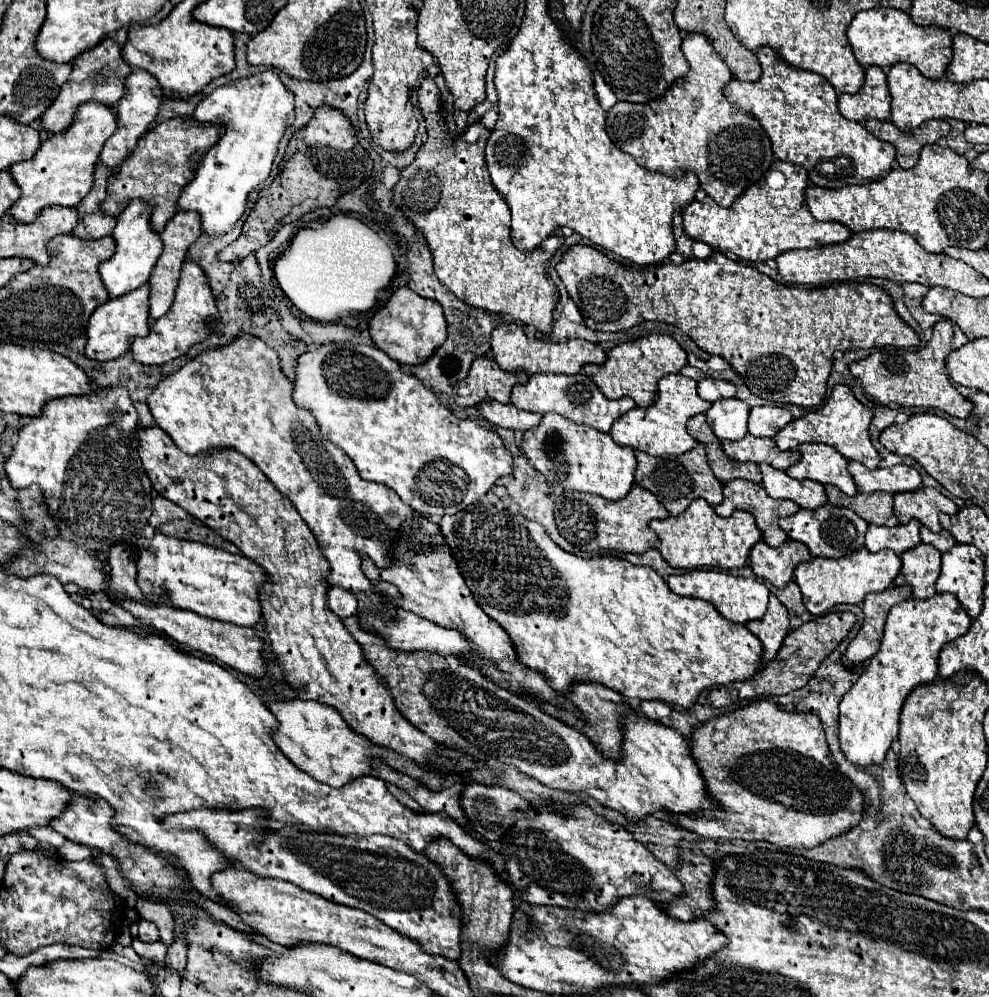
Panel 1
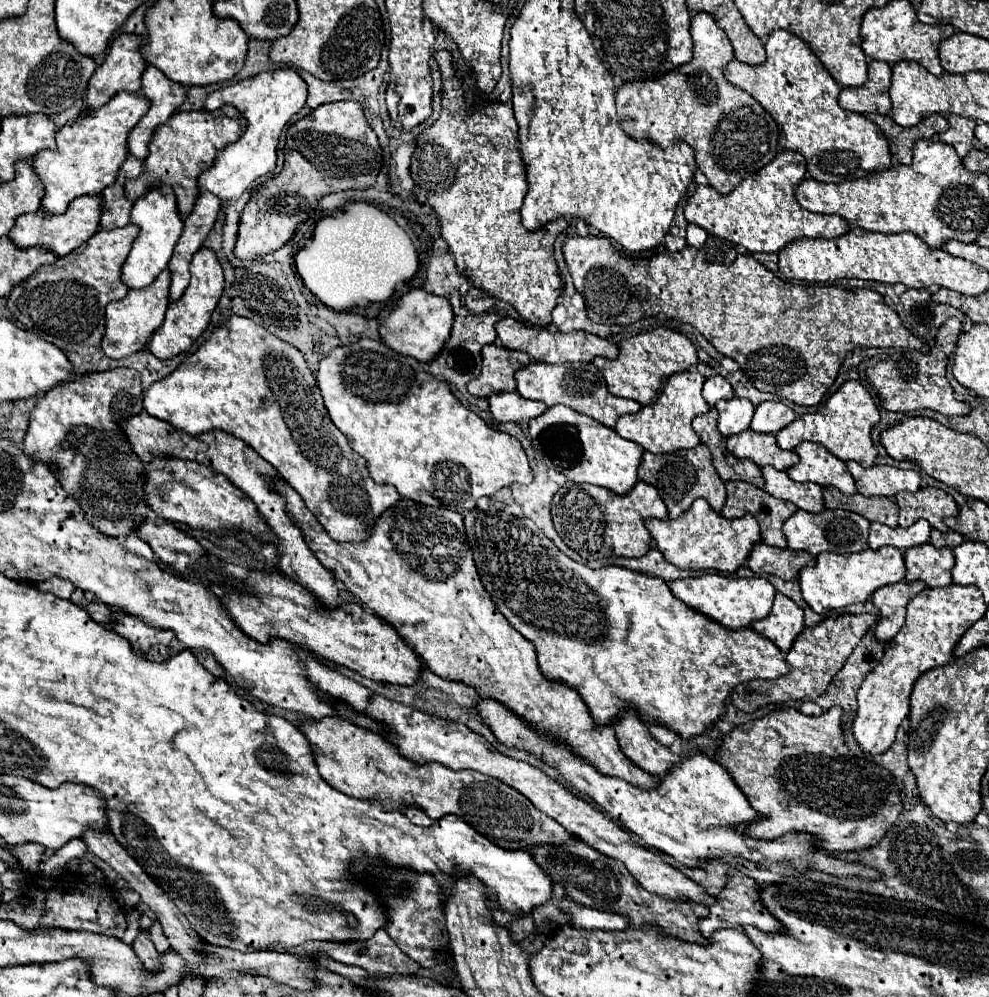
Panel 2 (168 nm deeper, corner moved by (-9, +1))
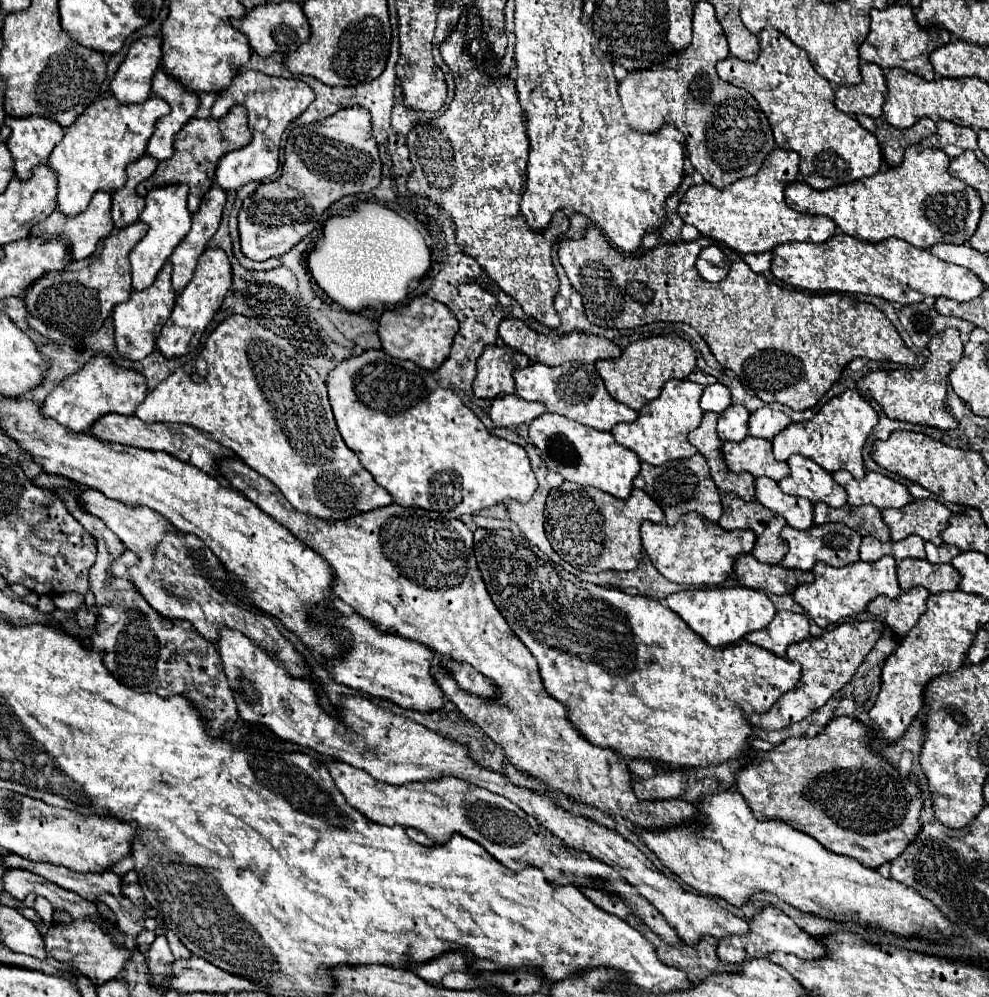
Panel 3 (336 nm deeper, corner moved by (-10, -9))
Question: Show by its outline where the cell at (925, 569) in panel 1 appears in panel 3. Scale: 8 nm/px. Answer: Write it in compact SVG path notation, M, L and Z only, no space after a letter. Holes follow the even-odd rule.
M904 559L898 563L898 583L902 591L912 587L924 587L930 593L956 591L960 583L960 573L950 565L932 565L926 559Z

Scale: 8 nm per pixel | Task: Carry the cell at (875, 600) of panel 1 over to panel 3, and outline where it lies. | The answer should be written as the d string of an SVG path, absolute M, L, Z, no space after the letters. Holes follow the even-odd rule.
M916 587L910 591L904 591L896 599L878 597L872 603L868 603L868 611L872 615L878 615L884 619L884 623L898 635L904 637L920 619L920 615L926 611L926 599L928 591L924 587Z

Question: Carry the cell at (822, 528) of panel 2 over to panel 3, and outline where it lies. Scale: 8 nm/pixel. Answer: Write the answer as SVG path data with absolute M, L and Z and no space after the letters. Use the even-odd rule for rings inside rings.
M824 523L824 525L814 525L806 531L794 529L794 527L784 527L782 529L782 539L788 543L788 553L782 561L784 567L788 569L812 569L814 563L824 561L832 567L844 567L850 563L856 563L860 557L860 543L862 543L862 535L852 531L850 527L844 527L840 523Z

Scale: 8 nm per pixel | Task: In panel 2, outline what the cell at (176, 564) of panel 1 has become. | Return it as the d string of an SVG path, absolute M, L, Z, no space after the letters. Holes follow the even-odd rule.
M249 571L245 581L251 589L255 589L255 597L235 597L235 593L225 593L221 601L227 605L235 625L259 643L285 639L309 649L319 659L347 667L367 679L405 687L417 683L421 659L405 645L397 631L387 621L371 613L371 609L359 603L339 603L335 609L325 609L317 597L309 593L309 589L279 573Z

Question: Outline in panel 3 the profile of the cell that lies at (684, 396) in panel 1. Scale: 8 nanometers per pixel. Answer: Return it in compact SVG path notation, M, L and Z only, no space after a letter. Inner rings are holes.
M688 379L684 381L668 381L662 387L662 393L658 399L648 403L634 423L620 423L612 429L612 435L618 445L624 445L632 449L642 461L650 465L664 465L666 461L674 459L686 459L696 455L698 451L688 443L688 433L696 429L702 423L704 411L700 409L700 395L704 387L700 383L692 383Z

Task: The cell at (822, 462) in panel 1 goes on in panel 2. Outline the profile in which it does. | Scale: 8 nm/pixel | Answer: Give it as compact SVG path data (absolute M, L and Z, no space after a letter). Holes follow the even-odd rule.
M801 443L795 447L795 453L799 455L799 463L787 469L787 475L793 481L799 483L817 483L821 487L837 487L843 495L853 495L855 481L851 481L851 473L847 473L847 467L841 459L827 453L825 447L817 443Z

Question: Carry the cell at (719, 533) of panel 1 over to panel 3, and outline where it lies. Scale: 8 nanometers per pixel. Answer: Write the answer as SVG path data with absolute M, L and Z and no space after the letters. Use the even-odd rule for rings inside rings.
M688 513L674 527L646 521L642 525L642 545L654 567L672 583L720 585L734 573L736 557L750 553L756 535L752 531L724 531L718 523L702 515Z

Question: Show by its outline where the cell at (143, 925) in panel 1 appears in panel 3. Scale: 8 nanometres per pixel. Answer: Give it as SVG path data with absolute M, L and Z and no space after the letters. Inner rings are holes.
M164 935L156 937L156 941L148 947L148 967L150 967L152 975L156 979L164 979L164 975L170 973L168 967L172 963L172 959L174 959L174 955L172 955L172 951L168 947L166 937Z

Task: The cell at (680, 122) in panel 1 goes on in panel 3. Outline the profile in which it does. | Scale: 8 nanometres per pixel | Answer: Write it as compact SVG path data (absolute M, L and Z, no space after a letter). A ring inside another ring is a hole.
M700 1L694 9L690 47L672 55L666 63L628 73L618 87L628 123L644 133L656 133L664 125L674 125L686 137L688 159L694 169L702 173L706 183L718 189L756 175L764 159L776 149L770 123L756 99L718 77L716 63L728 55L726 35L716 21L714 7Z

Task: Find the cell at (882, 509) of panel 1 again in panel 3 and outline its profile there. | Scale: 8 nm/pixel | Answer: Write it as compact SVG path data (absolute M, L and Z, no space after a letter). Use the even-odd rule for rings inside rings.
M814 503L814 523L844 523L846 527L858 531L860 535L872 535L880 541L890 541L890 531L882 519L882 511L872 505L864 507L840 507L832 509L824 503Z

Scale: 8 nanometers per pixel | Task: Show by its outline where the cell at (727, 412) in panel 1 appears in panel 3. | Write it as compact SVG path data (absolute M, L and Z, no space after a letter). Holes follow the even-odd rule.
M730 405L718 415L718 437L722 441L742 441L748 435L748 409L742 405Z

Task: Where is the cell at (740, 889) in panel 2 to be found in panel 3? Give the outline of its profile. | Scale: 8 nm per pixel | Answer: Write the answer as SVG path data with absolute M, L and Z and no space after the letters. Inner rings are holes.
M772 905L756 911L754 917L748 919L748 927L750 927L748 935L728 935L728 939L718 941L716 953L724 963L742 963L746 957L766 957L766 955L770 955L774 951L792 953L792 955L798 955L802 959L818 959L818 957L826 955L826 951L818 943L818 939L808 935L790 917L786 917L780 909L776 909Z

